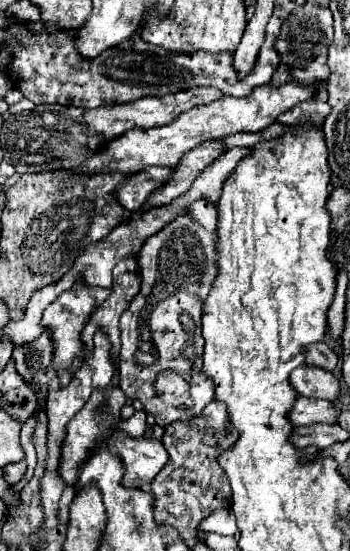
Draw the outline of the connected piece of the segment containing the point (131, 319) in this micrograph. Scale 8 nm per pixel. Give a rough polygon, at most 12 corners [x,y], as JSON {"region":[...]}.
{"region":[[214,206],[150,236],[120,316],[118,378],[160,410],[156,376],[190,378],[174,420],[214,400],[202,304],[218,274]]}

